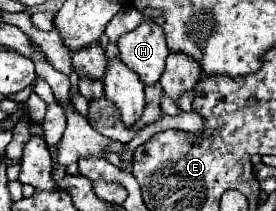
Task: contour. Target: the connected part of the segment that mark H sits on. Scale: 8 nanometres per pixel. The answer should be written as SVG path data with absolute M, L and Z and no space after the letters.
M144 22L132 32L126 32L118 40L120 60L138 74L144 86L154 86L162 72L168 58L168 48L164 40L164 32L154 22Z

